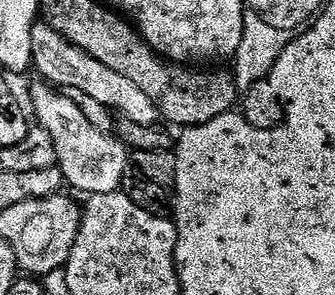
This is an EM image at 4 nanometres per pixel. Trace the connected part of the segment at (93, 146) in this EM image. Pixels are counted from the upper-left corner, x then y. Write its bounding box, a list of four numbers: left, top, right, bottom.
[29,80,127,196]

